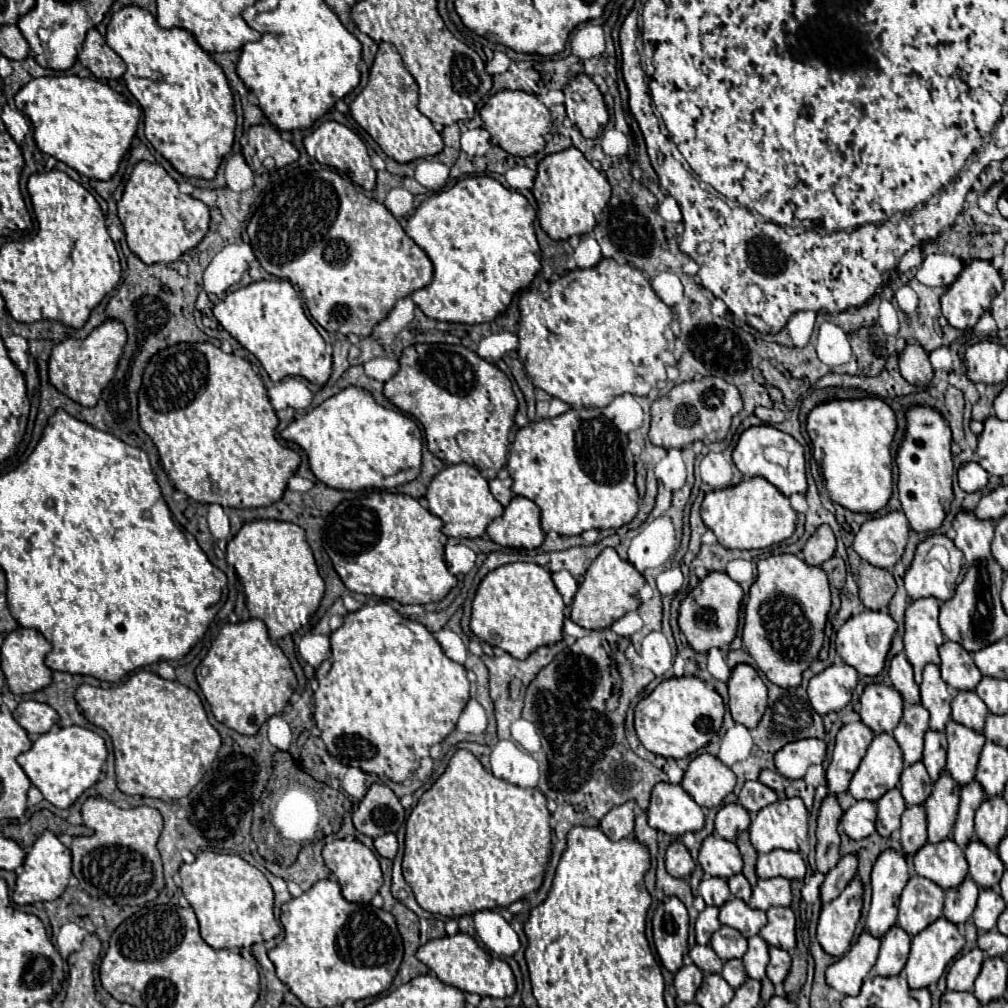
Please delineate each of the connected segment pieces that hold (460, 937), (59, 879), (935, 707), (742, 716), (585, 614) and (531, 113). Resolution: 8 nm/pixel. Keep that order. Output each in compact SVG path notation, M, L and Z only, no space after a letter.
M465 933L427 941L425 945L419 947L417 959L421 959L421 963L433 969L443 983L453 985L465 993L477 993L481 997L493 997L493 999L505 999L515 993L515 977L511 967L503 959L487 953L483 947L477 945L473 937Z
M45 831L31 847L29 855L23 863L23 873L17 875L17 887L13 893L13 901L17 905L37 903L37 901L53 901L57 899L69 883L71 877L71 851L49 831Z
M927 663L923 671L923 683L921 683L921 703L931 713L931 721L929 721L931 729L935 731L945 729L945 723L949 721L951 715L951 699L953 699L953 691L941 679L939 667Z
M737 663L731 669L727 689L729 711L735 723L745 725L747 729L757 727L767 707L767 687L761 681L759 673L747 663Z
M607 547L587 569L585 579L573 597L569 619L573 623L581 625L583 629L605 629L611 623L615 623L617 619L621 619L625 613L639 607L639 603L641 603L639 589L643 585L645 585L643 575L627 561L621 561L615 549Z
M499 91L487 99L481 109L483 127L489 131L493 145L499 145L509 155L535 155L545 149L545 135L551 131L551 113L549 109L533 95L525 91Z

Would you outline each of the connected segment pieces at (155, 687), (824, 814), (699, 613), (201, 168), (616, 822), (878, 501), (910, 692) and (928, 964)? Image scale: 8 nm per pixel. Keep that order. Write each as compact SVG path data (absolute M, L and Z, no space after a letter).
M137 671L109 689L81 685L75 691L75 701L81 705L87 721L111 737L117 787L125 795L161 801L179 799L201 781L219 753L221 737L209 723L201 699L179 681Z
M827 795L821 803L819 817L817 817L817 871L827 873L839 861L839 833L837 825L843 815L839 801L835 795Z
M711 571L699 585L681 601L679 607L679 627L685 633L689 645L703 653L711 647L727 649L729 643L735 639L737 621L739 621L739 607L743 599L743 589L723 571Z
M123 7L107 25L107 45L125 61L127 89L143 109L145 137L177 173L215 179L223 157L231 153L235 111L233 93L221 67L185 29L163 29L141 7Z
M627 801L619 807L613 807L603 819L599 829L611 839L611 841L621 841L633 833L633 819L635 819L635 803Z
M833 397L809 411L807 433L813 443L813 457L821 467L825 489L835 503L855 513L875 513L885 507L893 491L891 441L895 427L893 409L879 397Z
M899 653L891 659L889 677L891 677L891 685L903 695L903 699L907 703L919 701L919 685L913 681L913 665L909 663L909 659L903 653Z
M939 917L933 923L929 923L929 927L925 927L925 931L921 931L921 935L915 935L911 939L911 951L909 951L909 959L905 963L905 977L909 981L909 987L919 989L919 987L929 987L931 983L935 983L945 967L953 961L953 957L963 949L965 945L965 937L963 931L959 929L959 925L949 923L949 919Z

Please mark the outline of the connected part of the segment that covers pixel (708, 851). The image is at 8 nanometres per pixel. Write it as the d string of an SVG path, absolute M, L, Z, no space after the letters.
M709 835L703 839L699 849L699 863L707 875L723 877L723 879L741 873L743 867L737 845L719 835Z

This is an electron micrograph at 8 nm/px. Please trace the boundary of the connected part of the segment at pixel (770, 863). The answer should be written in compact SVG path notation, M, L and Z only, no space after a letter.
M769 851L769 855L759 855L757 859L757 877L787 877L787 879L803 879L805 877L805 861L797 851Z

